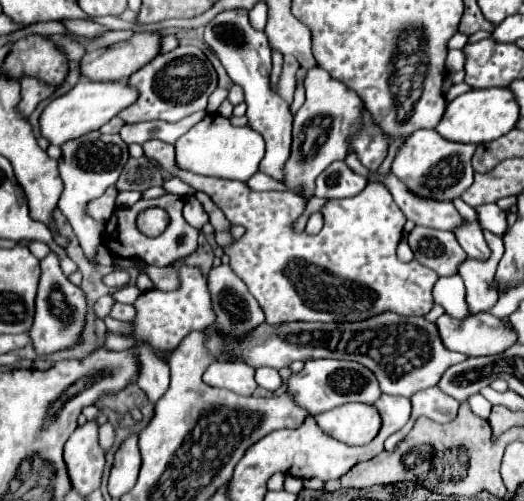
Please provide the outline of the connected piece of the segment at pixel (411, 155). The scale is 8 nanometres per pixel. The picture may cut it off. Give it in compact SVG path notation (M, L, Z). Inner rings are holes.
M419 129L415 131L405 145L399 149L391 171L411 187L417 195L427 195L429 199L447 199L453 201L473 183L473 167L471 157L477 145L473 143L455 143L443 139L435 129Z

